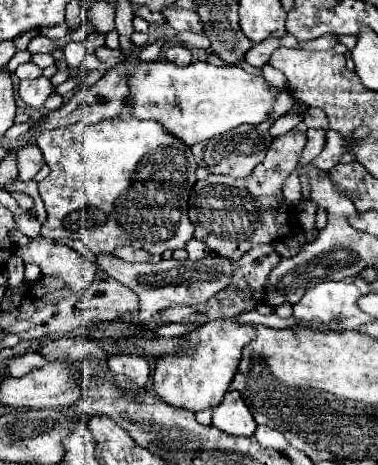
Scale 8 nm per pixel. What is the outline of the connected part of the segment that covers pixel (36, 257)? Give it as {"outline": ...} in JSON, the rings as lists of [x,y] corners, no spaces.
{"outline":[[[46,237],[30,239],[24,247],[16,249],[24,263],[36,263],[42,273],[60,277],[74,293],[84,293],[96,275],[96,265],[80,257],[74,249],[50,241]]]}

